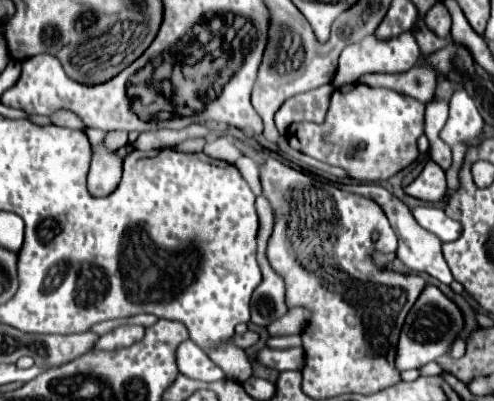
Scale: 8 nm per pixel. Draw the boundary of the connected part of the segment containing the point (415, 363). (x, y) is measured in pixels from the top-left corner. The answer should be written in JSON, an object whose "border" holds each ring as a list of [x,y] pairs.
{"border":[[[427,285],[423,295],[417,299],[413,309],[409,311],[405,325],[399,333],[395,367],[399,367],[399,371],[419,369],[419,367],[427,365],[429,361],[435,361],[439,355],[447,353],[447,349],[455,341],[455,337],[461,333],[461,329],[463,329],[463,315],[459,311],[459,307],[451,299],[447,299],[437,287]]]}

